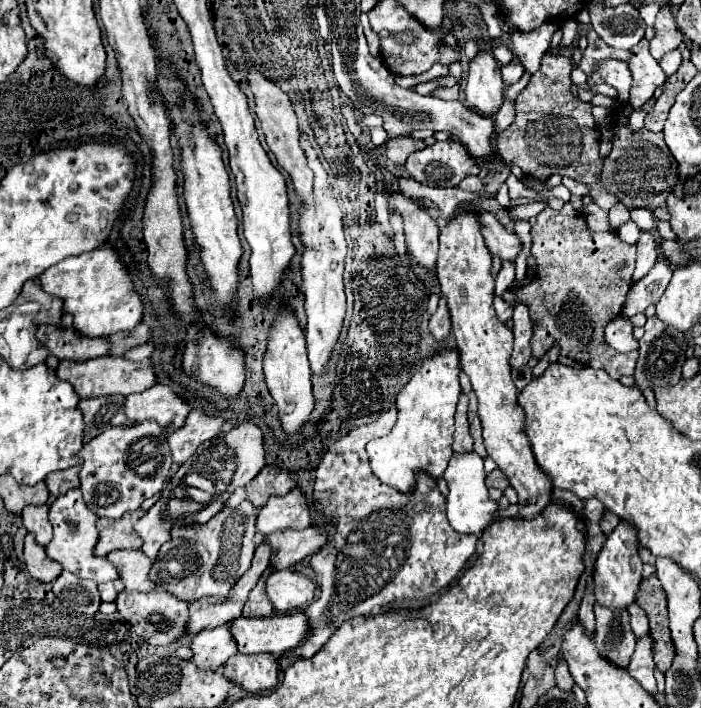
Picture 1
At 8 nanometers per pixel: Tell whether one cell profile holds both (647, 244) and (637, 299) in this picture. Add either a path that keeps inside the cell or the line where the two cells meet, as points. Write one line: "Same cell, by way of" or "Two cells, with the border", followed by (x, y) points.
Two cells, with the border (633, 282), (643, 279), (648, 273), (650, 273), (652, 267), (654, 267), (656, 261), (661, 256)

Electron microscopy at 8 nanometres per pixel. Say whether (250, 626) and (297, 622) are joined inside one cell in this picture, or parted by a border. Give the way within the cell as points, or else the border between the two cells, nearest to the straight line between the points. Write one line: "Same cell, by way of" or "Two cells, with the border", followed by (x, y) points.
Same cell, by way of (274, 622)

